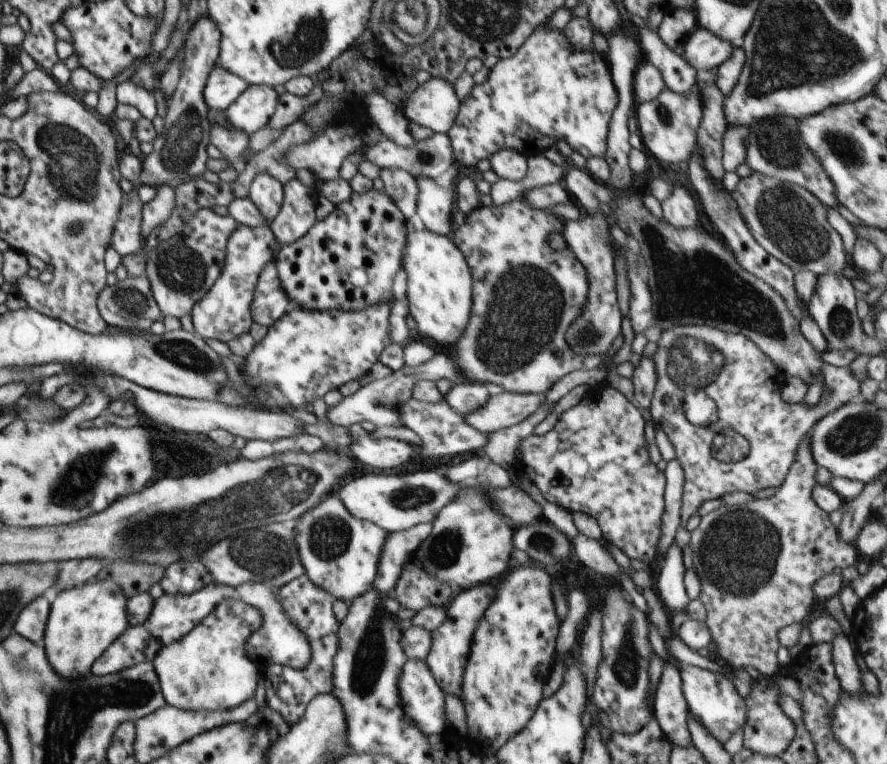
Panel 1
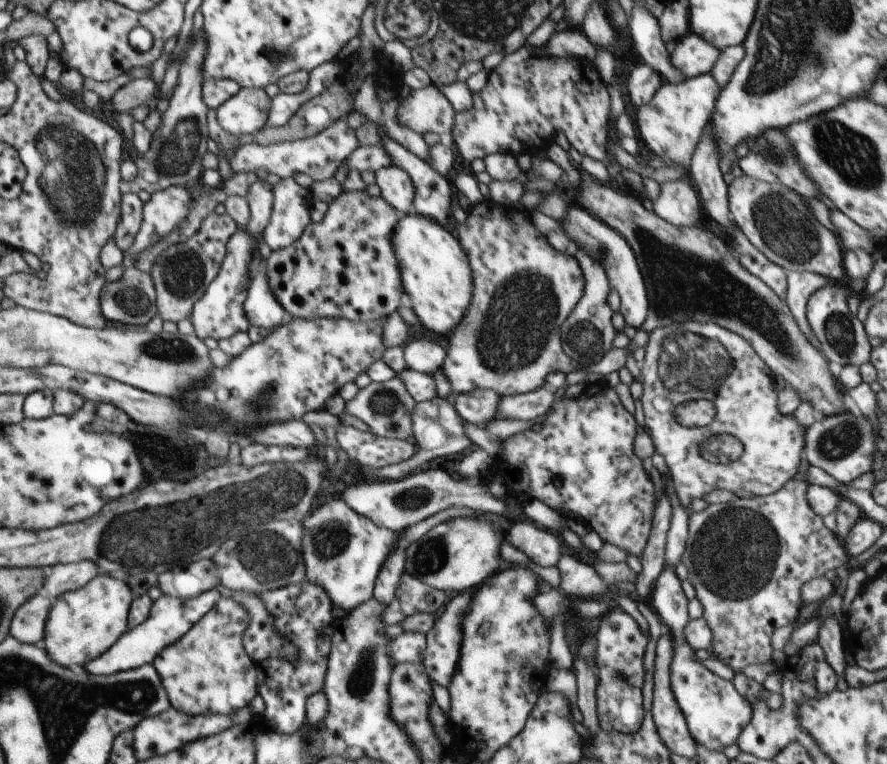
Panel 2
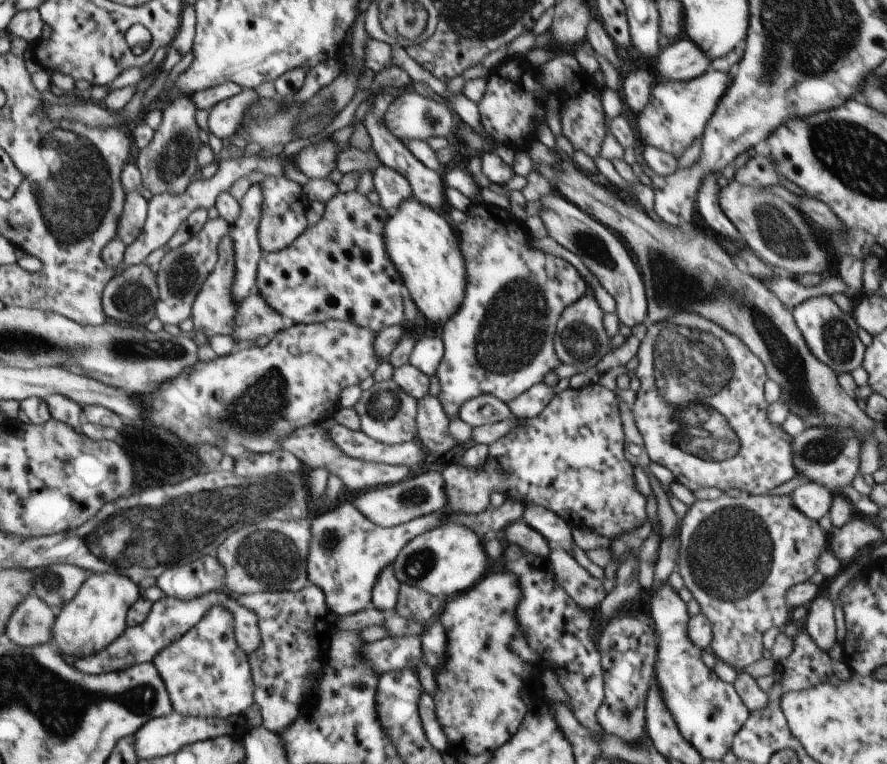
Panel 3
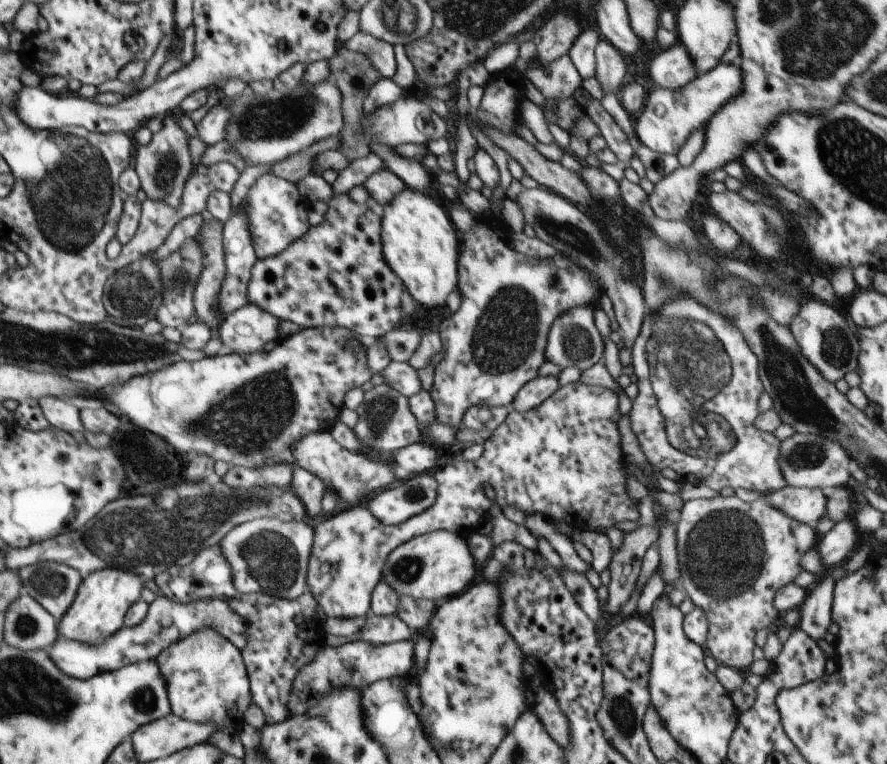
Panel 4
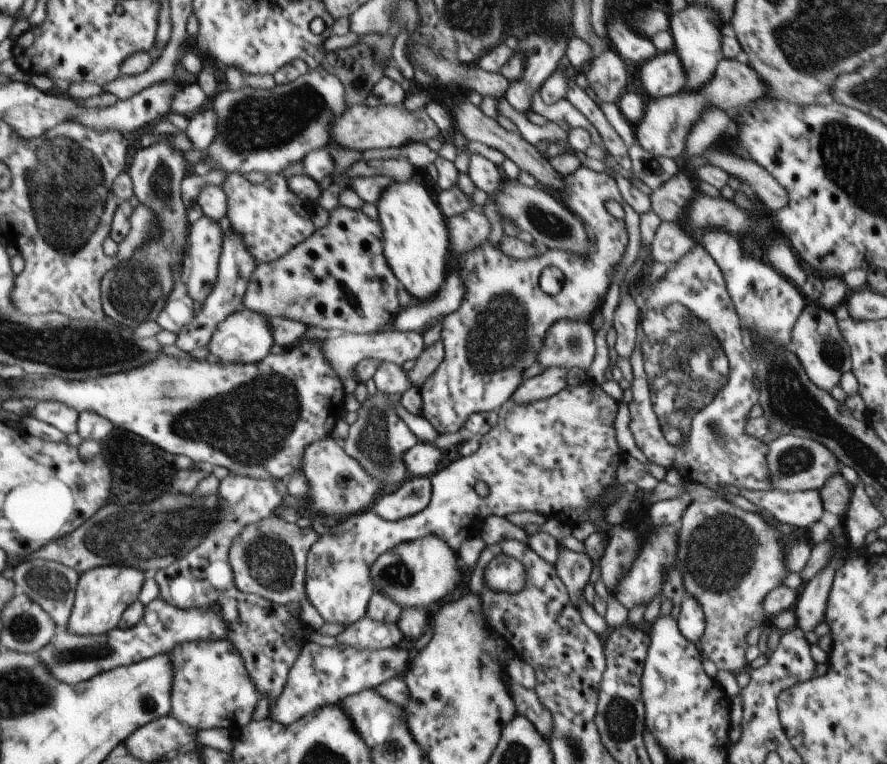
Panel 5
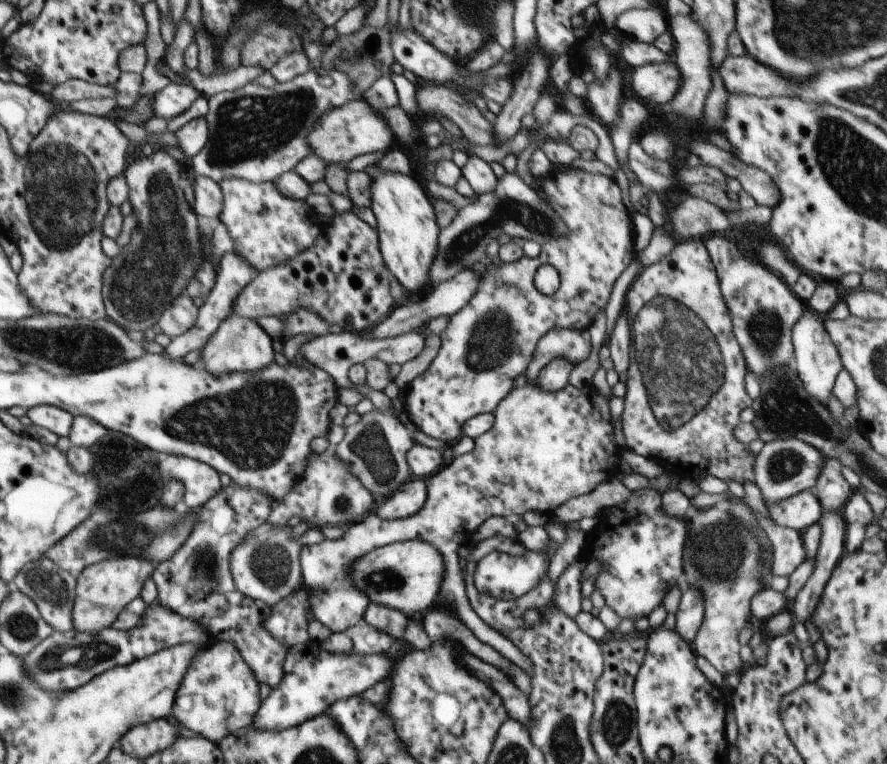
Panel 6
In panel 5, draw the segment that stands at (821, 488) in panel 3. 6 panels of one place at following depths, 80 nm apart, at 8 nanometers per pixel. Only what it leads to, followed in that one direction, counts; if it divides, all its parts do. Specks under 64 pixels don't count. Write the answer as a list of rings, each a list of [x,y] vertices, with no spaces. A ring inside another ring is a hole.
[[[740,489],[740,495],[762,509],[772,519],[806,531],[820,521],[825,509],[817,490],[788,492],[782,489],[771,491]]]

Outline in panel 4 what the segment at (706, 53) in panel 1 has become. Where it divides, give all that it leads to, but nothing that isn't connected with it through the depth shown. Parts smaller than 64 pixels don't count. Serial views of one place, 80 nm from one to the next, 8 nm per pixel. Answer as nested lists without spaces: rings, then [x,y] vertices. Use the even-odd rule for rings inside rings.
[[[676,42],[652,60],[650,76],[662,88],[678,88],[692,82],[698,74],[695,60],[692,60],[688,49]]]

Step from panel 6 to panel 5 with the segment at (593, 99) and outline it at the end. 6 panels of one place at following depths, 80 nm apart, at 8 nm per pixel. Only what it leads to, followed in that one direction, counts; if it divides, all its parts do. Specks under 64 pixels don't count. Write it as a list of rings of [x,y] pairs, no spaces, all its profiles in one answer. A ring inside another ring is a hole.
[[[613,48],[606,49],[596,56],[590,72],[588,82],[592,90],[598,94],[598,98],[604,102],[618,103],[626,88],[626,64],[624,58]]]

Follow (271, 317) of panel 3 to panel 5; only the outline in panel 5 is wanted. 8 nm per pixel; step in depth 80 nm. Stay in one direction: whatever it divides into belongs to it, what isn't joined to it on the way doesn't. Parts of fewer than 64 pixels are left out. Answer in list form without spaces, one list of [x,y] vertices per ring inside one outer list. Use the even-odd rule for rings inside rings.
[[[244,308],[228,315],[226,320],[217,324],[207,347],[210,350],[210,356],[214,354],[215,361],[219,363],[254,364],[259,363],[270,353],[274,343],[269,320],[263,314]]]

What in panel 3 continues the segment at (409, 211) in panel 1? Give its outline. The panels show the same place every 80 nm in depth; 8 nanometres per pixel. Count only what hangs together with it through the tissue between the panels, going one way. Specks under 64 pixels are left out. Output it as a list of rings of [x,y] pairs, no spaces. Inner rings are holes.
[[[380,165],[373,170],[373,185],[379,194],[379,203],[390,214],[394,214],[403,202],[413,196],[408,179],[386,165]]]

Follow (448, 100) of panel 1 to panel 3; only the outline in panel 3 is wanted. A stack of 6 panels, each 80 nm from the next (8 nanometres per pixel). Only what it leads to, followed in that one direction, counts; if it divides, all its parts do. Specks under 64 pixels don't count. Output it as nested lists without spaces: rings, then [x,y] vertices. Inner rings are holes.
[[[404,91],[394,98],[385,114],[383,130],[388,130],[402,142],[406,139],[426,141],[430,136],[448,136],[452,130],[452,112],[445,103],[436,102],[416,91]]]

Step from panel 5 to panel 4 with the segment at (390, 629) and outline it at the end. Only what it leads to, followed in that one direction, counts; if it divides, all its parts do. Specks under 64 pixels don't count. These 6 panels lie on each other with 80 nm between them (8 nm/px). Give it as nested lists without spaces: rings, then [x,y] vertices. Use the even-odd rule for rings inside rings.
[[[397,614],[369,616],[359,632],[362,632],[360,640],[375,645],[407,641],[414,634],[414,631]]]

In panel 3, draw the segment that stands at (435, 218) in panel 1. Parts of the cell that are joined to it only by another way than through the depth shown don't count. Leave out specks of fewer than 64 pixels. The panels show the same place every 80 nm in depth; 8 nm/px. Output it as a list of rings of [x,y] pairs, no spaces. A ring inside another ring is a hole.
[[[391,91],[378,93],[374,106],[372,106],[372,109],[366,115],[363,124],[371,136],[373,144],[372,149],[374,149],[374,152],[378,155],[382,165],[393,168],[408,179],[408,182],[411,184],[411,189],[413,190],[414,199],[421,205],[440,212],[447,200],[445,195],[446,187],[442,175],[439,172],[428,168],[423,162],[420,162],[420,160],[405,147],[404,142],[397,139],[397,136],[394,136],[394,134],[391,134],[388,130],[382,129],[385,122],[386,111],[393,100],[394,96]]]

